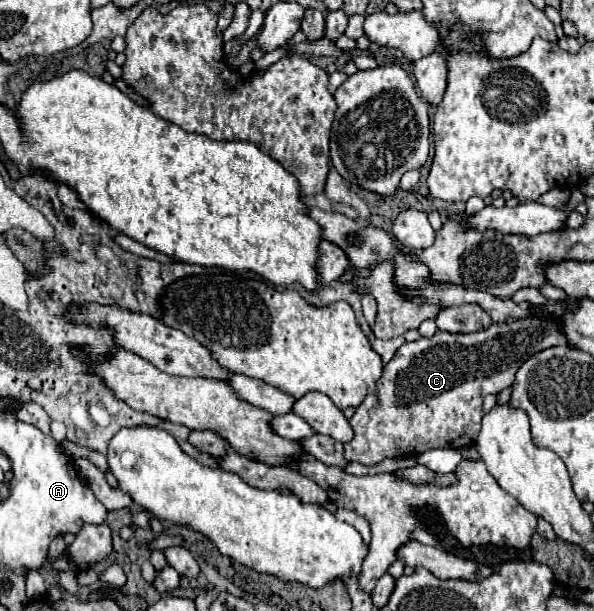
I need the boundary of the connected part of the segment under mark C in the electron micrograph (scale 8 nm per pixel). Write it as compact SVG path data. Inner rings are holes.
M521 288L517 290L517 294L513 294L513 302L515 304L529 302L533 306L539 306L545 316L531 314L515 322L503 322L503 324L495 322L489 328L473 334L449 334L449 332L437 330L431 338L419 338L415 342L403 344L395 352L391 362L383 368L381 382L377 382L377 394L367 396L363 404L355 410L353 418L349 420L355 430L355 438L349 444L345 444L345 458L349 458L349 462L375 466L385 458L417 456L433 448L467 448L475 444L481 430L483 398L487 394L497 396L501 390L509 388L513 384L515 372L533 354L547 350L551 346L571 344L561 328L563 314L577 310L577 306L571 300L567 300L567 304L559 304L541 296L537 288Z

